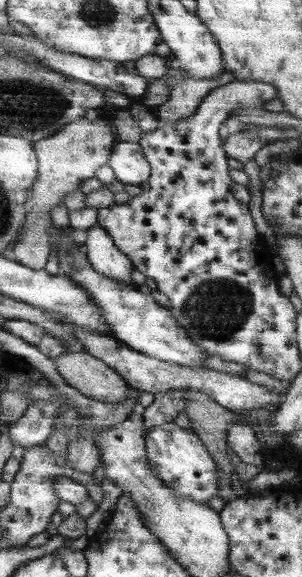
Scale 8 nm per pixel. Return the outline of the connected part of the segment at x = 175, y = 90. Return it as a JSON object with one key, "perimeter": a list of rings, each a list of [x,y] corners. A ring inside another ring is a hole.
{"perimeter":[[[229,71],[223,72],[218,78],[211,80],[193,77],[169,77],[169,100],[161,106],[149,108],[159,123],[159,127],[177,125],[182,118],[194,115],[203,99],[213,90],[236,80]]]}

